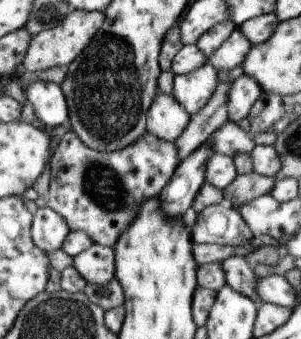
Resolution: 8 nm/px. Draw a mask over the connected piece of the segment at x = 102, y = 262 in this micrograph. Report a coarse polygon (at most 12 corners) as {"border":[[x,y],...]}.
{"border":[[92,245],[71,258],[87,284],[114,278],[111,248]]}

